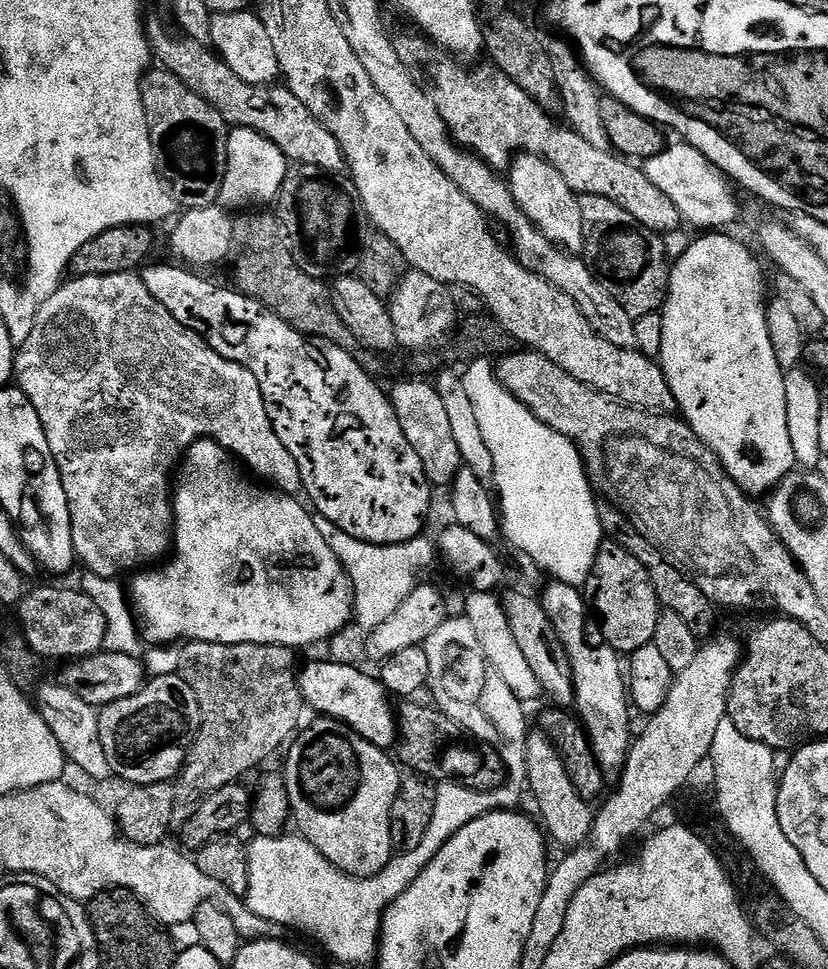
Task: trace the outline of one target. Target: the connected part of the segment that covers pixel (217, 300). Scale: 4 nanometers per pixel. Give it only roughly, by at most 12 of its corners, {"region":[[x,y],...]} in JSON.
{"region":[[184,266],[146,290],[262,390],[307,503],[367,544],[434,489],[389,393]]}

